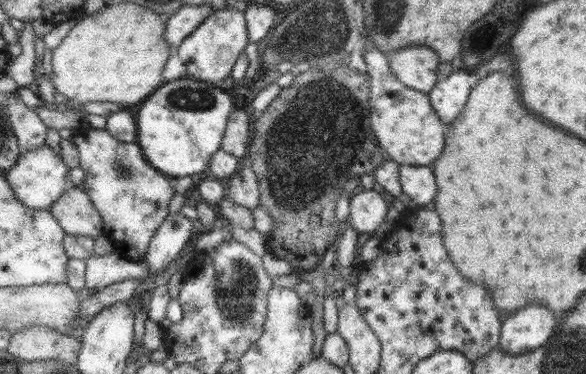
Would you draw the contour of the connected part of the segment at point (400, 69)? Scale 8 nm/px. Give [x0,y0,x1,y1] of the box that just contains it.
[388,45,438,94]

